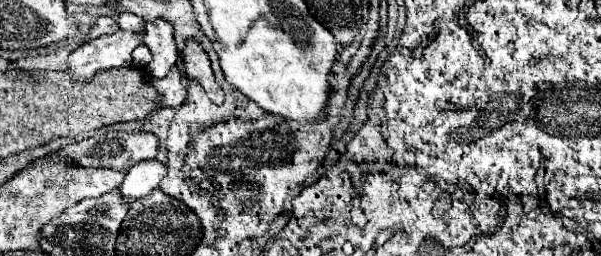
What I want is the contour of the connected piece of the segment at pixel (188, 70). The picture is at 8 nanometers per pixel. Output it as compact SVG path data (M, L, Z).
M194 40L186 42L186 50L184 50L184 72L186 78L194 78L202 84L202 88L206 90L208 98L214 104L222 104L224 102L224 92L220 88L220 84L216 82L212 68L210 68L210 60L208 54L202 50L202 46Z

